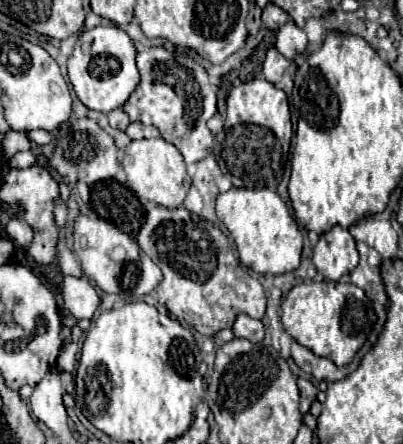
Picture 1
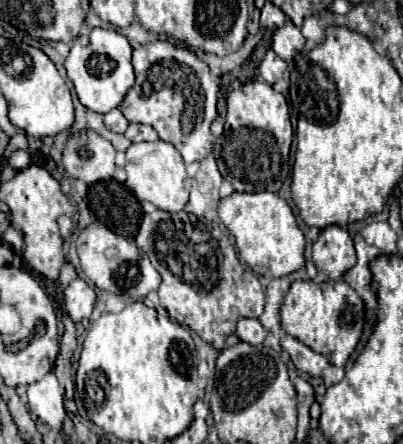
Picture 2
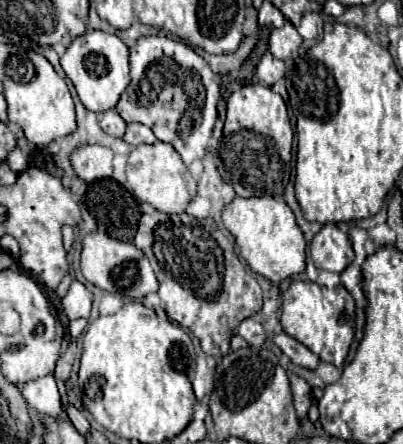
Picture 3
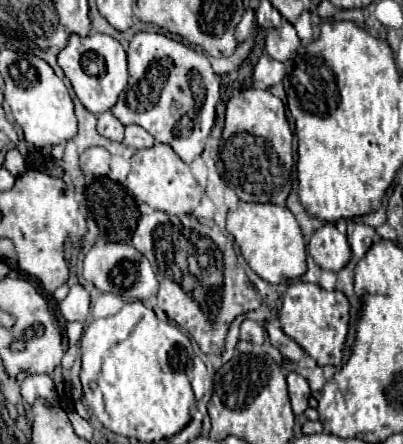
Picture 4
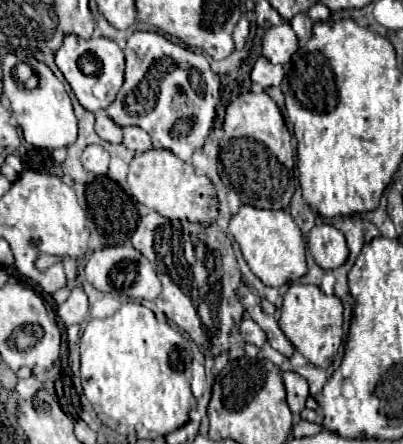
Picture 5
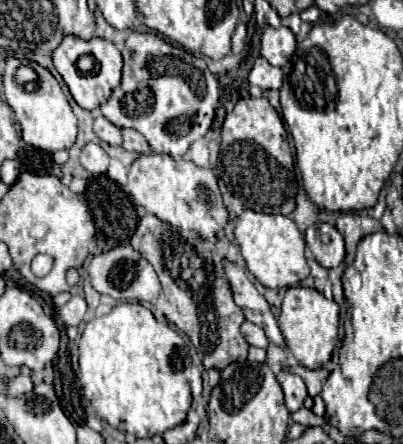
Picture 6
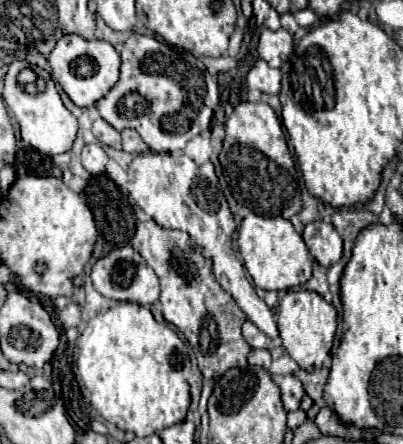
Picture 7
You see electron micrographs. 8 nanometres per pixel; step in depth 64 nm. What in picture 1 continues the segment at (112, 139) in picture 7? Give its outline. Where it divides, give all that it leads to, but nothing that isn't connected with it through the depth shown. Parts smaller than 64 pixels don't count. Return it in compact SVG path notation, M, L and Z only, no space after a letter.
M116 108L116 110L108 112L108 122L110 122L112 128L118 128L118 130L126 130L126 126L130 124L130 120L128 120L128 116L124 114L122 108Z

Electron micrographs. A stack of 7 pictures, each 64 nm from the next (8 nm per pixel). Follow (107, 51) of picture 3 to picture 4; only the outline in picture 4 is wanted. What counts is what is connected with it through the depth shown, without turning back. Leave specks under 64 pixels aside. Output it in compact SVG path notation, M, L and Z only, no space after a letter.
M72 34L68 44L58 54L58 64L64 70L66 78L72 82L72 88L78 100L84 104L86 110L98 114L106 112L116 104L118 94L124 90L128 82L126 74L126 52L118 40L106 34L90 34L86 38Z

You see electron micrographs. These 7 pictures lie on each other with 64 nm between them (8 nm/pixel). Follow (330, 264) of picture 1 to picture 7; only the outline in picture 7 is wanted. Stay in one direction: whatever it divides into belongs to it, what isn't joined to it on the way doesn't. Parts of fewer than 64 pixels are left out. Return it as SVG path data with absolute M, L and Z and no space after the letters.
M316 220L304 226L302 238L312 254L312 258L328 268L330 264L338 262L342 258L342 238L336 232L336 228L328 222Z

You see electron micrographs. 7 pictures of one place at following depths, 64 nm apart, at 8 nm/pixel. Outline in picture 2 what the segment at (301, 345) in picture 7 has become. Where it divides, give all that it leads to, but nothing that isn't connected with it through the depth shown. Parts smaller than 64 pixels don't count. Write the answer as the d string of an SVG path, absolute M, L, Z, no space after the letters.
M298 280L284 296L280 322L290 336L294 336L314 352L322 354L330 364L344 366L362 334L362 306L364 304L360 296L342 280L330 284Z

